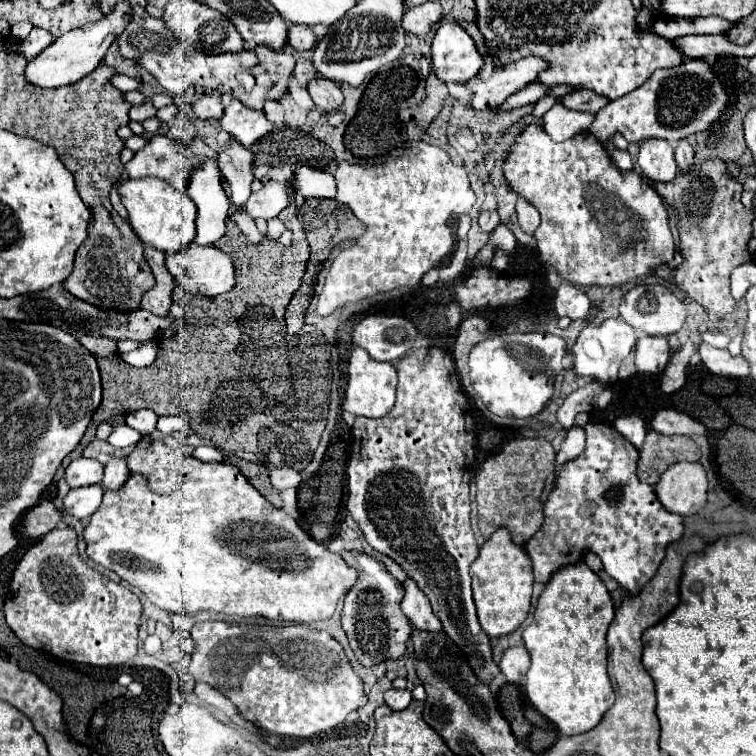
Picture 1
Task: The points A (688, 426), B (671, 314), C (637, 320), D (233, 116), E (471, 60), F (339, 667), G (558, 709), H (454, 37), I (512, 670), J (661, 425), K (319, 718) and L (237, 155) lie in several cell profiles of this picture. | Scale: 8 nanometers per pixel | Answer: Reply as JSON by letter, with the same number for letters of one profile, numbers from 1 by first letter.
{"A":1,"B":2,"C":2,"D":3,"E":4,"F":5,"G":6,"H":4,"I":7,"J":1,"K":5,"L":8}

